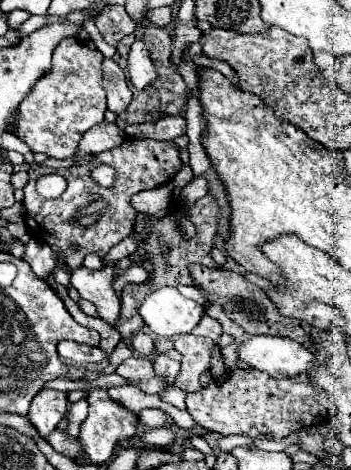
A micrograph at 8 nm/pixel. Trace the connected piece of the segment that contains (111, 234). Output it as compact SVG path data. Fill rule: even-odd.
M124 139L118 147L104 151L96 155L88 165L76 165L60 171L66 177L66 191L58 199L44 199L36 193L34 183L36 177L42 173L38 169L30 169L30 181L24 187L24 205L28 209L26 223L32 231L32 237L36 241L44 241L52 247L52 251L58 251L64 259L64 263L70 269L76 269L82 265L84 257L88 253L96 253L104 259L104 255L120 243L124 237L128 237L134 231L136 223L136 211L130 205L130 197L144 189L154 189L164 183L168 183L182 167L182 161L178 157L178 147L170 141L154 141L154 139ZM98 161L110 165L118 173L118 181L110 189L100 187L92 177L90 169L98 165ZM72 247L78 249L72 249Z

